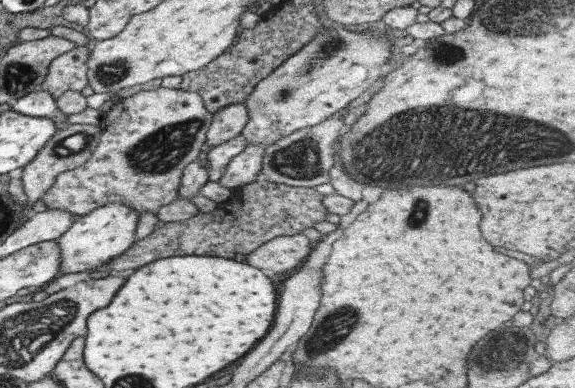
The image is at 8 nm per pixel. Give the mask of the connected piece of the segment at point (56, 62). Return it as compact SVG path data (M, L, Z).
M90 45L75 46L70 51L50 61L47 74L38 89L47 91L56 99L67 90L80 92L88 84L86 59L90 56Z

